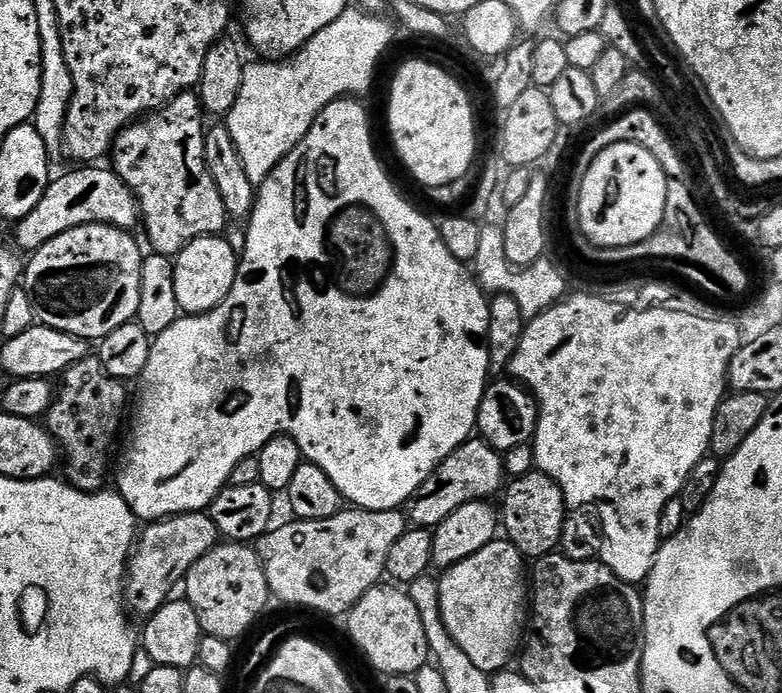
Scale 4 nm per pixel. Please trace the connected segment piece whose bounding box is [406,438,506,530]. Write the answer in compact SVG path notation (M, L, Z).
M470 438L462 446L458 446L454 454L447 456L436 468L436 472L430 474L427 482L412 495L406 508L407 519L415 527L434 530L439 524L446 522L446 518L450 518L450 514L454 514L458 506L475 500L487 501L492 498L488 496L494 495L496 491L497 495L506 484L504 464L500 460L503 460L501 453L490 447L485 440Z

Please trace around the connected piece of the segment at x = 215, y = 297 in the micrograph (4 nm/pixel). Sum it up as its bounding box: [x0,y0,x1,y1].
[174,235,238,316]

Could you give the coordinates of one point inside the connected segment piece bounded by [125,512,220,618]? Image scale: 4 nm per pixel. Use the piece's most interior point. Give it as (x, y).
(165, 552)

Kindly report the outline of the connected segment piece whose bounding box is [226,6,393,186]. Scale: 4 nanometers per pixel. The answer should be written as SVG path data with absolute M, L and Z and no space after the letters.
M349 6L338 18L334 18L334 22L330 22L330 26L318 30L318 34L314 34L314 38L310 38L310 42L306 42L306 46L300 49L295 56L285 58L279 62L245 63L244 73L242 74L242 90L238 90L238 99L234 102L234 110L228 112L226 123L230 134L234 138L234 146L238 146L238 158L242 158L242 166L246 169L246 174L250 177L252 184L259 186L266 182L266 178L270 178L270 174L280 165L282 158L290 155L298 146L298 142L302 142L302 138L306 138L310 126L316 121L318 114L322 114L322 110L326 110L326 106L330 106L330 102L343 100L351 97L353 94L360 94L356 92L364 92L371 86L372 79L376 76L376 67L379 66L380 59L384 56L384 51L392 44L393 25L391 23L388 25L383 20L384 18L383 15L366 12L359 6Z

